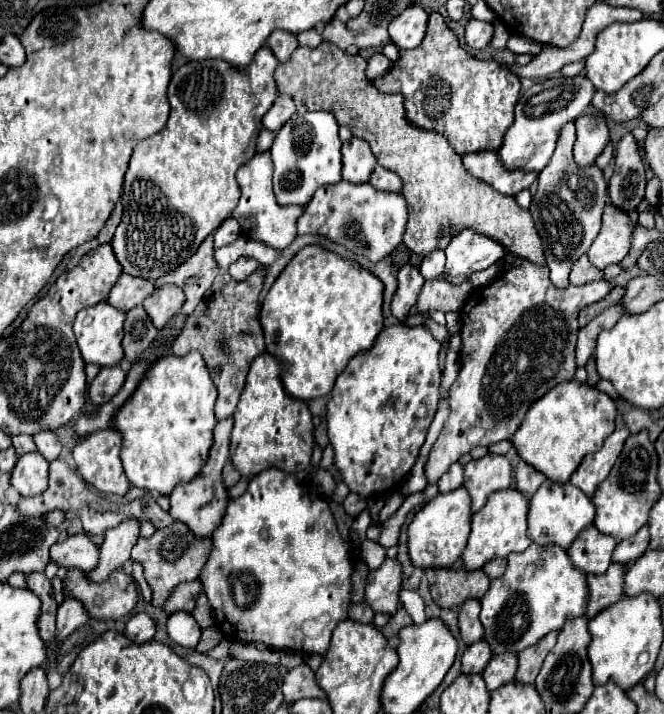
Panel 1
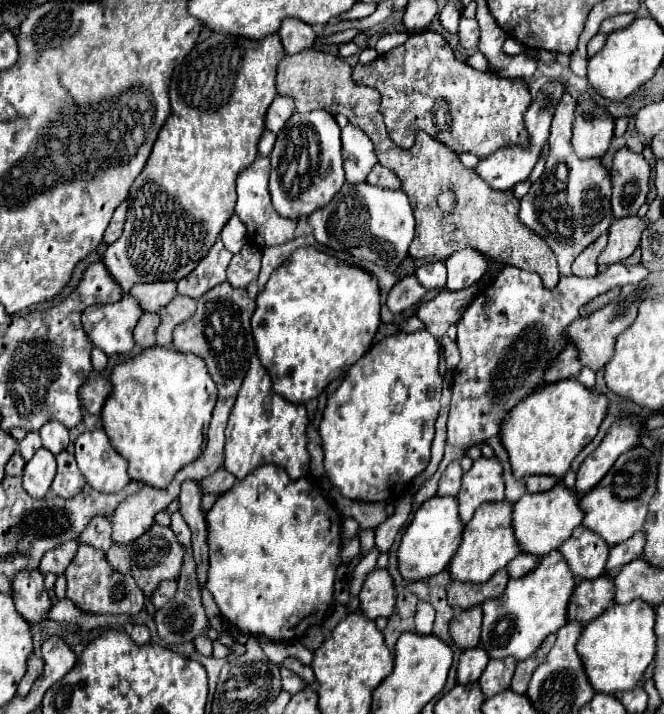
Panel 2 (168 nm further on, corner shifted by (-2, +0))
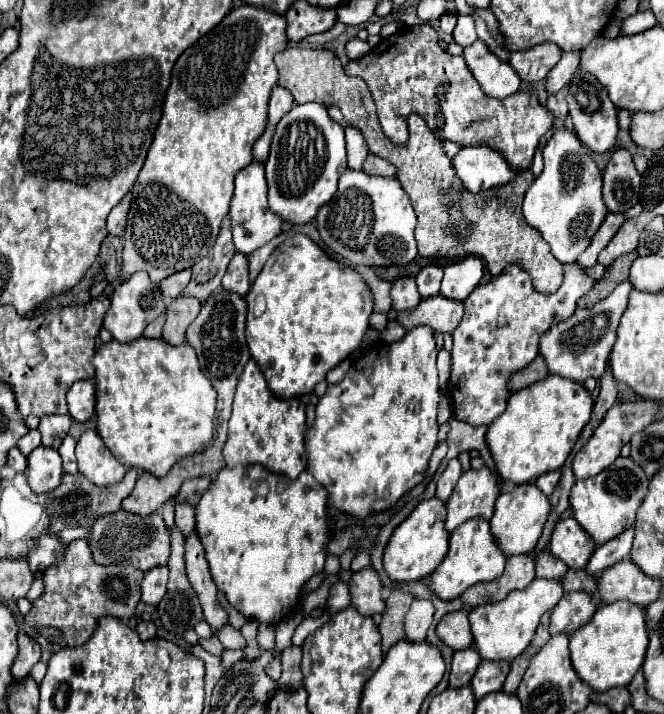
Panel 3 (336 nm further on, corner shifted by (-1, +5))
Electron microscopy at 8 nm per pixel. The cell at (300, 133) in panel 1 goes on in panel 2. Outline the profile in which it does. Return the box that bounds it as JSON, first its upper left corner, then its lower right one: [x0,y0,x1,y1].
[270,111,346,217]

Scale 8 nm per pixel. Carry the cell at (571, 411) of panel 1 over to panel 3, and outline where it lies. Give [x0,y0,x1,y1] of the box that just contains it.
[485,376,593,484]

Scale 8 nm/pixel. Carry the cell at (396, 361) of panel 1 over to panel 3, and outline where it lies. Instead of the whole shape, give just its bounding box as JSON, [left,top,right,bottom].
[305,326,437,520]

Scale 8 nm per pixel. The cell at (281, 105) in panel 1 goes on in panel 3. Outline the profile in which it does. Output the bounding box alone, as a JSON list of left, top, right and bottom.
[269,86,293,126]

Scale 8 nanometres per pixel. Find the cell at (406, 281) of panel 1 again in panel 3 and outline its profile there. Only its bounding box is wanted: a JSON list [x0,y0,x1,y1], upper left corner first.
[391,278,421,312]

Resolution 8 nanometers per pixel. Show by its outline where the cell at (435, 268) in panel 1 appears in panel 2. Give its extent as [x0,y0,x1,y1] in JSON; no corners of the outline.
[416,261,446,291]

